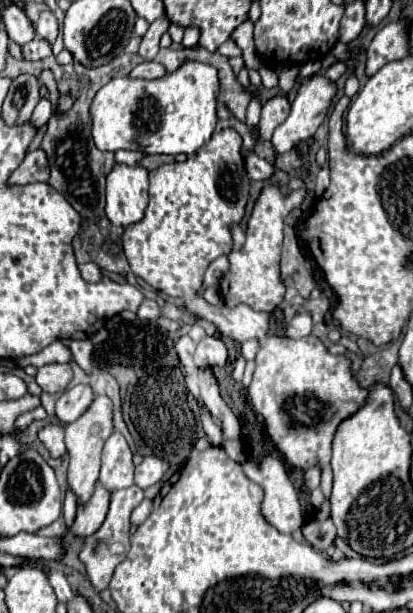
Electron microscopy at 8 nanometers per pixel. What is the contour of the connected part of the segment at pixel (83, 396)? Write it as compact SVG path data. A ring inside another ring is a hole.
M75 385L57 399L57 415L61 423L77 421L91 405L93 389L89 385Z

